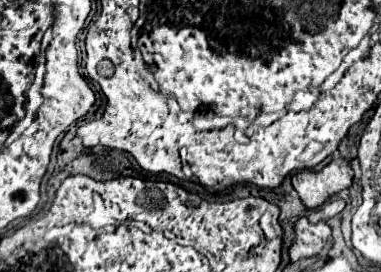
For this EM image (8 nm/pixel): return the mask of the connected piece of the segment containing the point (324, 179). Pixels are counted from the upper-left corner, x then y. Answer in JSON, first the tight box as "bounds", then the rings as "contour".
{"bounds":[292,158,354,210],"contour":[[[338,158],[338,160],[332,160],[328,166],[324,166],[320,172],[314,172],[314,174],[302,172],[302,176],[292,176],[292,186],[300,194],[302,204],[314,210],[322,206],[330,196],[350,188],[352,176],[354,172],[348,160]]]}

